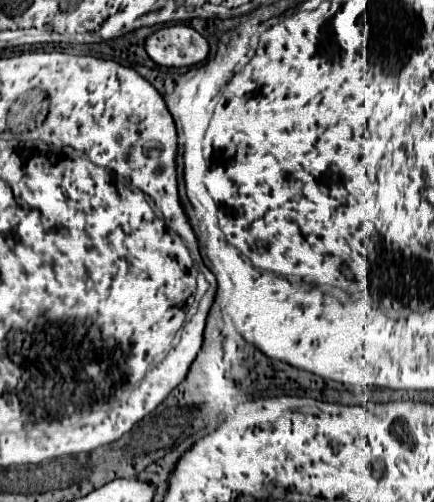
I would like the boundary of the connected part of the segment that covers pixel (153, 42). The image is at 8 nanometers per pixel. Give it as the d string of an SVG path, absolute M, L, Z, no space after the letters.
M169 25L145 39L147 55L163 67L189 67L209 53L207 41L187 25Z

